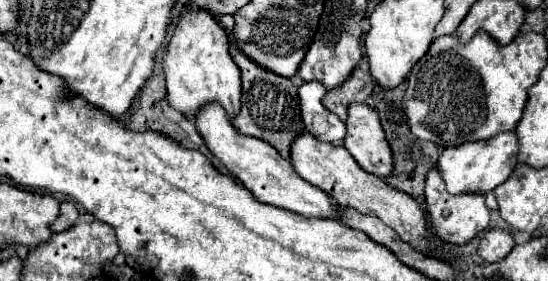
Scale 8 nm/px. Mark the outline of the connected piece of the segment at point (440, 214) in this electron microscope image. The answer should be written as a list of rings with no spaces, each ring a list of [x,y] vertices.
[[[432,168],[426,176],[426,212],[428,212],[428,220],[432,224],[432,232],[436,236],[440,236],[446,242],[454,242],[454,244],[466,244],[470,242],[476,234],[480,234],[482,230],[488,228],[490,222],[490,210],[484,204],[484,194],[456,194],[452,196],[446,190],[446,184],[440,176],[438,168]]]

